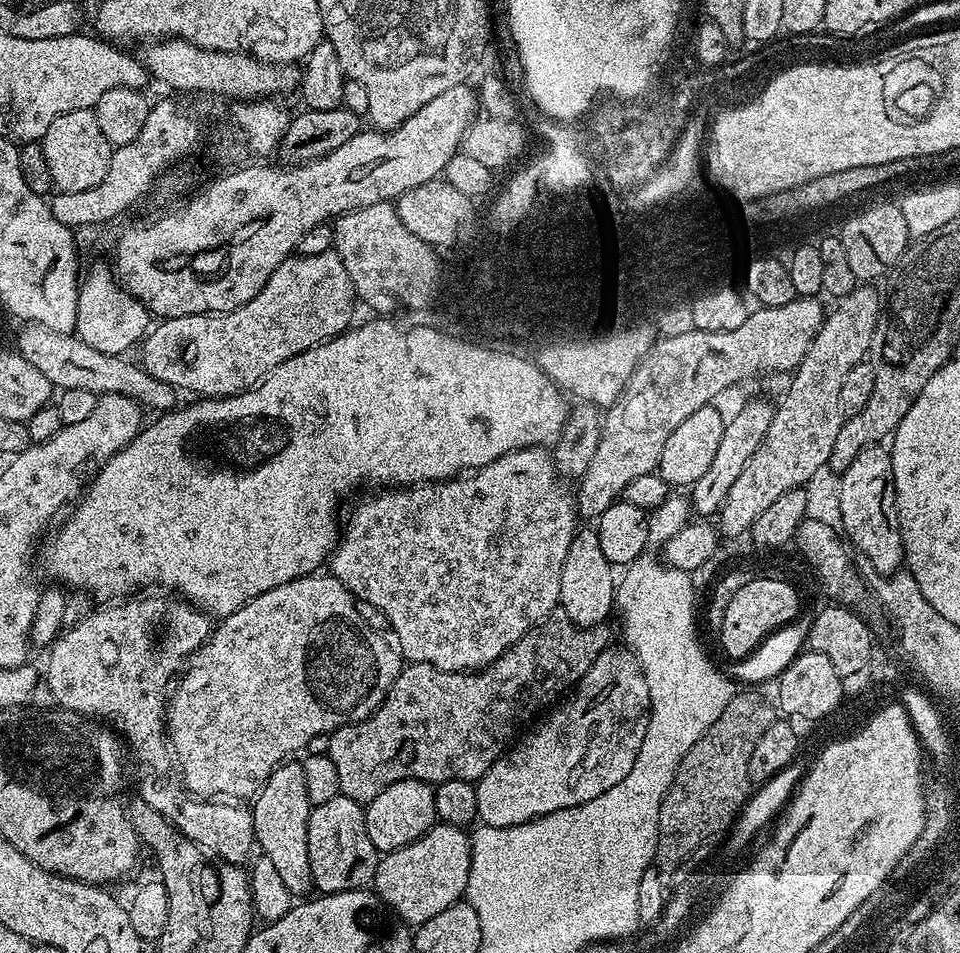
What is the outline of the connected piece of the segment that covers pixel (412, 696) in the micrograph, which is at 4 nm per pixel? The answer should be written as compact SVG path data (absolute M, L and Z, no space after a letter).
M554 610L494 663L479 670L447 672L429 664L405 663L377 712L356 724L337 728L330 735L327 756L338 769L340 795L366 806L394 782L421 780L437 786L450 779L479 780L505 751L507 740L523 720L530 719L532 712L543 704L558 699L560 692L575 689L594 658L609 647L606 629L604 626L580 628L563 610Z

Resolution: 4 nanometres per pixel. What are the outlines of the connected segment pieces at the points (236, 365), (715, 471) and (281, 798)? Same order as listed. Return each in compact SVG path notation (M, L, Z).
M335 251L327 252L326 254L310 254L309 256L293 254L282 262L282 266L278 266L278 270L274 270L274 274L270 274L266 286L262 286L262 290L258 290L258 294L254 294L254 298L250 298L250 302L246 302L234 310L230 310L229 312L203 312L202 314L194 314L193 316L173 316L161 319L159 321L160 325L157 328L155 325L142 341L142 349L144 348L142 367L154 378L171 384L177 390L185 388L188 392L196 392L192 394L200 398L236 396L240 392L245 392L247 388L255 388L273 368L276 368L282 362L294 358L299 352L304 352L308 348L314 347L321 336L327 336L328 333L349 328L353 323L352 307L355 304L358 304L358 297L354 286L350 282L350 274L346 274L346 266L342 266L342 258L338 258Z
M752 400L749 404L744 404L736 412L736 417L729 419L724 425L724 437L722 442L718 442L718 450L714 453L714 462L710 462L710 470L698 478L696 484L690 488L690 508L697 517L708 518L708 515L719 513L723 506L724 499L730 491L730 486L734 485L738 476L750 462L751 456L757 450L759 443L770 427L773 416L773 405L768 405L764 400Z
M285 762L277 766L250 804L259 851L270 858L270 863L282 878L282 886L286 886L296 898L313 891L308 857L308 819L313 807L308 801L304 766L300 762Z

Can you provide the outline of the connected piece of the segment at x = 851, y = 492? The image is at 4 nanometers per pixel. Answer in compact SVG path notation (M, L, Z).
M884 446L862 450L858 458L854 458L852 465L839 473L839 478L841 482L839 523L842 525L843 535L857 553L860 551L872 563L873 568L881 572L881 577L887 578L901 571L904 564L904 547L900 533L900 515L896 509L891 451Z

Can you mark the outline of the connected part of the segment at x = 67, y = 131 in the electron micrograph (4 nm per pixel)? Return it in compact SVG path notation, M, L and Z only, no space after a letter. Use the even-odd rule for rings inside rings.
M90 108L70 110L70 114L54 118L42 138L42 147L46 166L50 168L50 178L61 192L90 190L90 186L98 186L98 182L102 182L102 177L106 174L106 166L110 166L113 150L112 144L106 142L98 127L95 111Z

